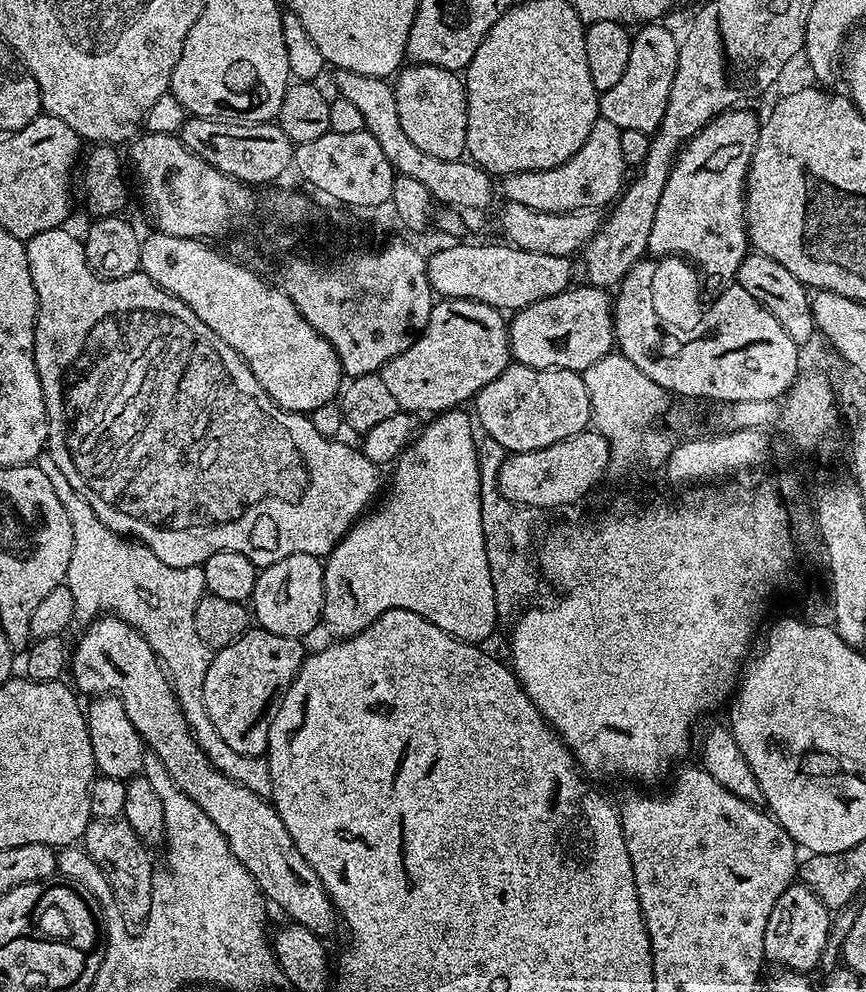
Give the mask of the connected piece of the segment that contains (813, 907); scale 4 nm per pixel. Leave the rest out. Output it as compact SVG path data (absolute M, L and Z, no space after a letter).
M793 882L791 886L774 902L770 922L766 922L764 935L764 959L773 965L789 968L795 972L811 973L811 968L824 956L828 948L828 931L834 928L830 909L824 905L803 882Z

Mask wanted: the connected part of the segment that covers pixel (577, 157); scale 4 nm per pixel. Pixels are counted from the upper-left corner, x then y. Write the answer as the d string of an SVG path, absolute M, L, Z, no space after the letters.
M598 118L586 138L586 142L566 162L554 166L550 170L534 170L533 172L516 172L513 176L503 177L505 201L513 200L522 206L530 206L530 210L539 212L573 212L583 208L603 209L611 205L619 197L625 187L624 172L626 165L622 158L622 145L620 143L620 128L614 126L614 122L606 122L603 118Z

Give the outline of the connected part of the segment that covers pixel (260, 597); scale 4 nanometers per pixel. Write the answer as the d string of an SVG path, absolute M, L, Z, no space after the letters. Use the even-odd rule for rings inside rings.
M290 554L290 558L282 558L271 564L269 568L259 569L252 591L250 612L259 627L270 630L270 634L282 634L286 638L300 640L310 635L316 627L319 629L324 614L324 566L321 557Z

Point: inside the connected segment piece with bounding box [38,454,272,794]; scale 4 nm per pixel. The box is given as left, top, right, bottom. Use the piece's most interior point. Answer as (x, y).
(108, 574)

